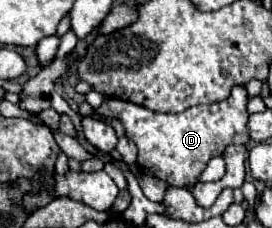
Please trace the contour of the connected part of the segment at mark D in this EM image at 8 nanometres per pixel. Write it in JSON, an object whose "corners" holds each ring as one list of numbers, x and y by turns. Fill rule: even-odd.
{"corners":[[235,87,227,101,195,105,185,109,183,113,157,113,121,99,109,99,97,109,97,113,113,115,123,123,127,137,139,149,137,165,141,173,163,179,175,187,193,187,193,183,197,183,197,177,207,167,211,157,223,155,225,147,231,143,243,145,249,141,245,87]]}

